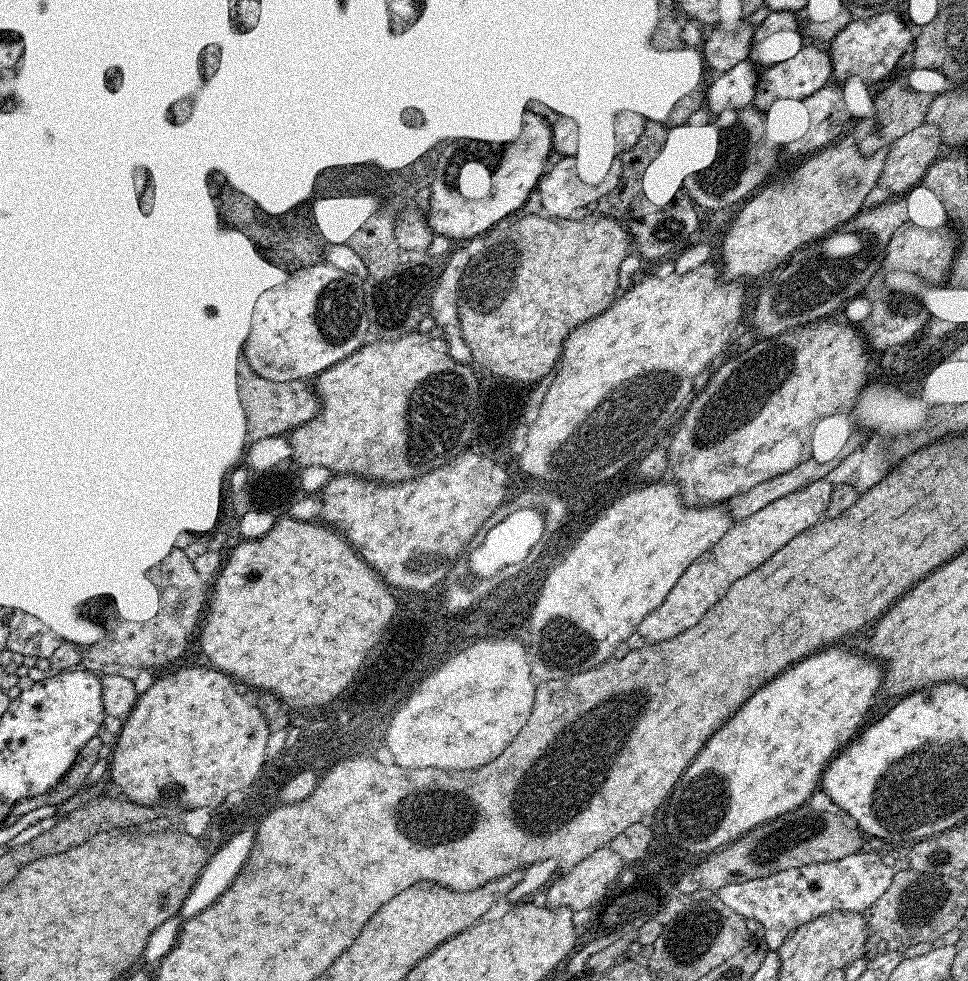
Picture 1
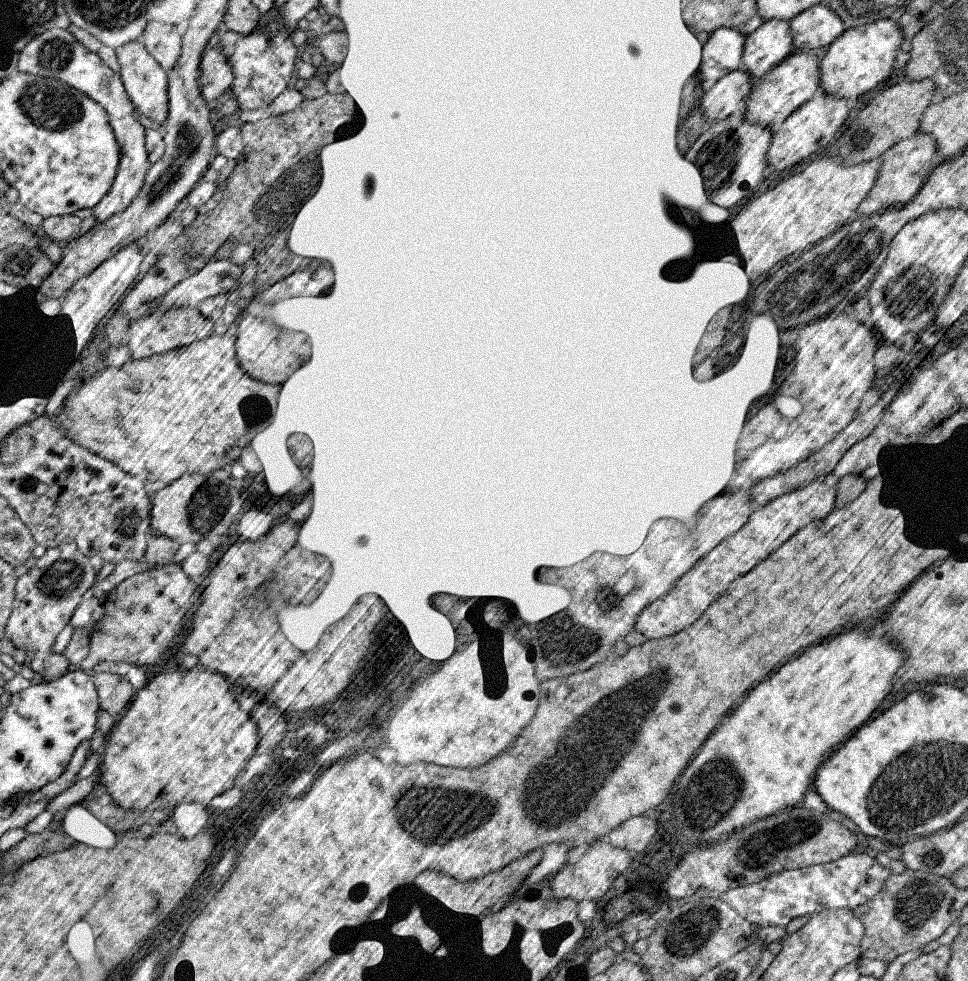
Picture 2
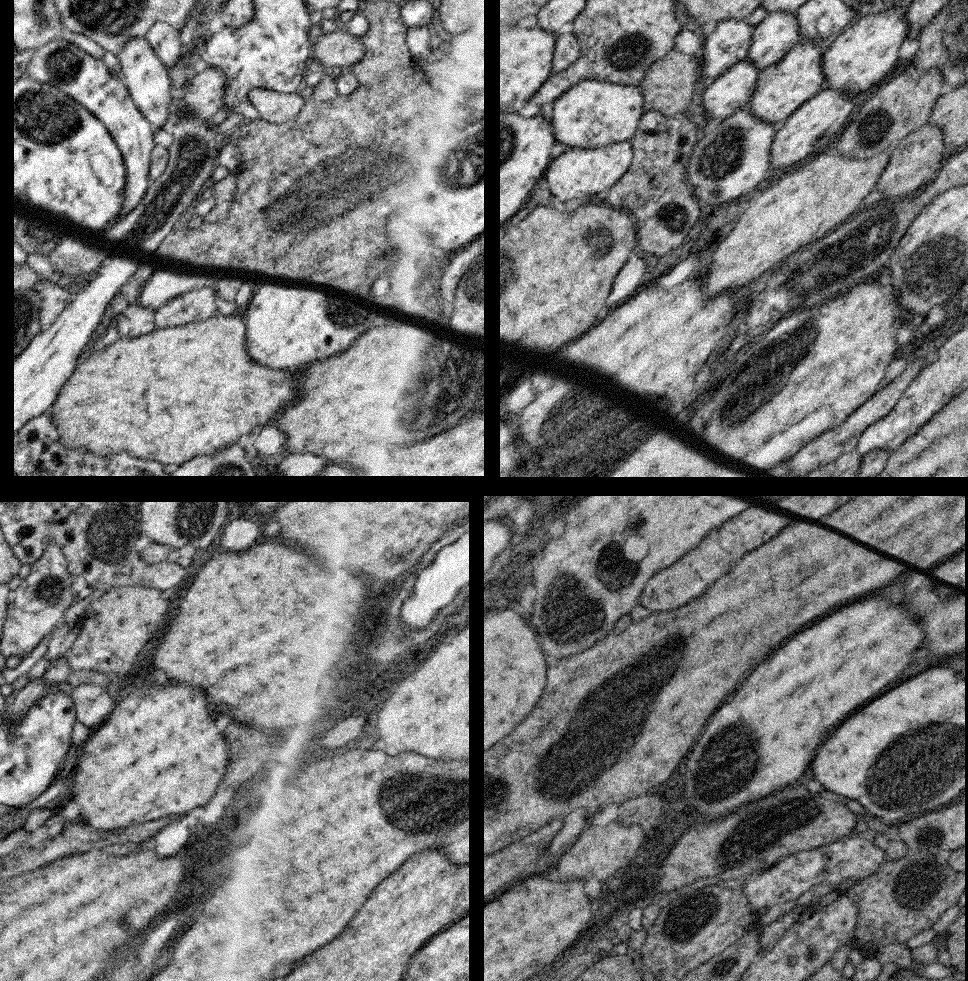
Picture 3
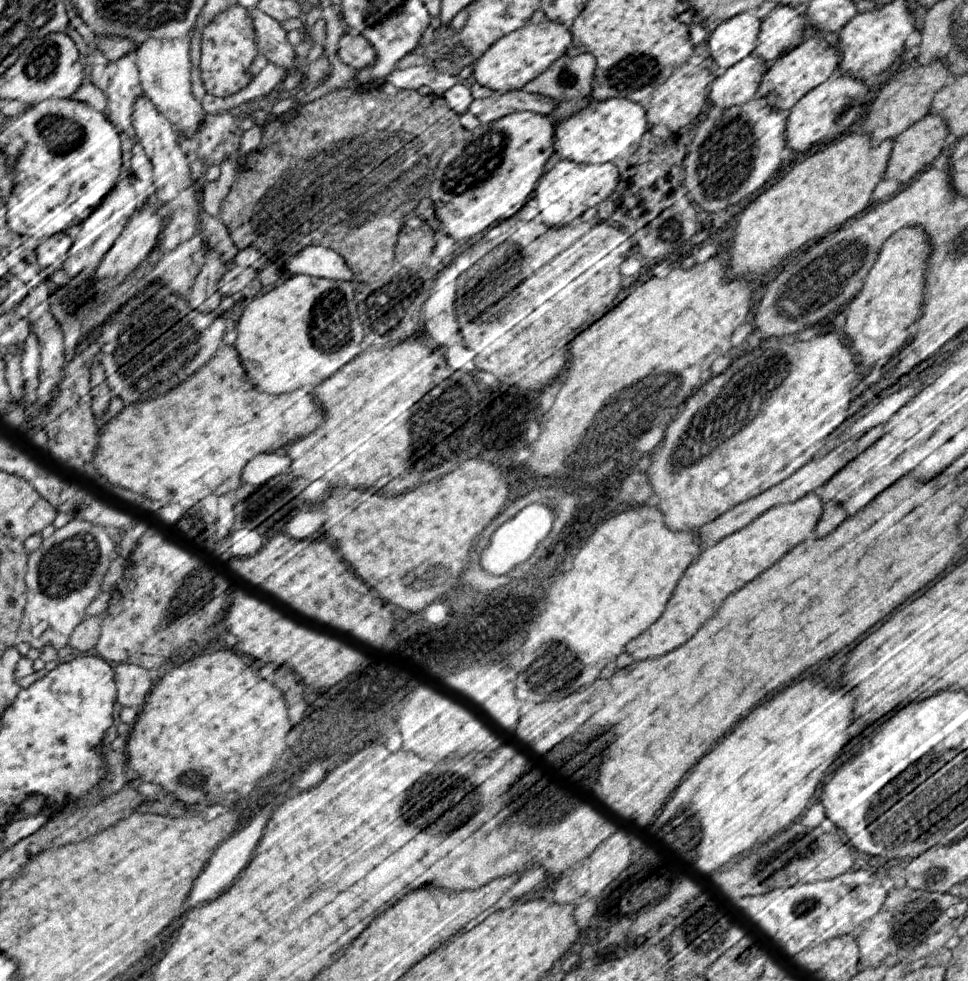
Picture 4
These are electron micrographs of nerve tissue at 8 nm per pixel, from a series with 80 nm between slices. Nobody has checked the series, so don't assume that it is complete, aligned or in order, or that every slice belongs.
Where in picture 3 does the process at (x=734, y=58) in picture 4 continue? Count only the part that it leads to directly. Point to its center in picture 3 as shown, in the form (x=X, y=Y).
(x=727, y=45)

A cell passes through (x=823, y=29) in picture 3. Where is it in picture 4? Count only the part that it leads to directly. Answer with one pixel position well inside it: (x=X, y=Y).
(x=829, y=12)

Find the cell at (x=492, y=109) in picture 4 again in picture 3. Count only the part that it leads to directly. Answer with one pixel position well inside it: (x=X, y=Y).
(x=628, y=22)

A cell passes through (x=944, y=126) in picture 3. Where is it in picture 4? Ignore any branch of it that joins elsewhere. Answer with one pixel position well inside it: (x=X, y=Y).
(x=967, y=103)

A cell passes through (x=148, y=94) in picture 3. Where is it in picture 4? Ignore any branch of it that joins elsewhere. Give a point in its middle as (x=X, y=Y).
(x=172, y=184)

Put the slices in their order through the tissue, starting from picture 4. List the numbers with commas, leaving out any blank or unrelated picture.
4, 1, 2, 3

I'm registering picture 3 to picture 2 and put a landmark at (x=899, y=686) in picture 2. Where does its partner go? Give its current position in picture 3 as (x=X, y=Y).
(x=902, y=669)

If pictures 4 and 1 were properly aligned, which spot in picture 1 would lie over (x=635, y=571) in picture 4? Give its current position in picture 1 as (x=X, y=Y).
(x=644, y=558)

